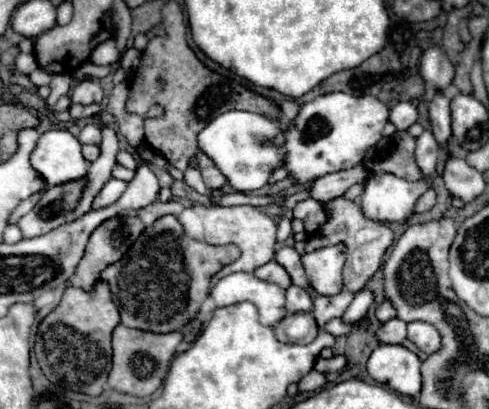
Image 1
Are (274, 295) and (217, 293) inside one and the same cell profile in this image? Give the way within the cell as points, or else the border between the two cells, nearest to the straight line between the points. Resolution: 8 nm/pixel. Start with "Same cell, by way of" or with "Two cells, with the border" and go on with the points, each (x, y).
Same cell, by way of (260, 288)

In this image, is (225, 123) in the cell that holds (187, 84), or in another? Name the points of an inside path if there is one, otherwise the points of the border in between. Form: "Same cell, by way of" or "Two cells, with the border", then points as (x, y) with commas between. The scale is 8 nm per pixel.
Two cells, with the border (212, 161), (197, 145), (197, 135), (212, 118), (232, 110), (264, 115)

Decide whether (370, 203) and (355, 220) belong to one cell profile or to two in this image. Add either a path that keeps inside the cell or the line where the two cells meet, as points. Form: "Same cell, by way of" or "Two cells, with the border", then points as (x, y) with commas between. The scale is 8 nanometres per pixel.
Two cells, with the border (358, 202), (366, 218), (371, 218), (372, 220), (377, 220), (378, 222), (385, 222), (390, 225)

